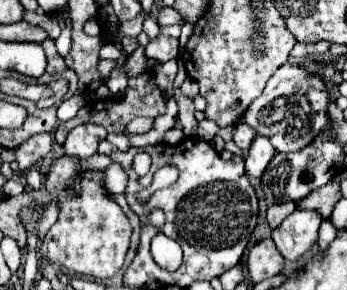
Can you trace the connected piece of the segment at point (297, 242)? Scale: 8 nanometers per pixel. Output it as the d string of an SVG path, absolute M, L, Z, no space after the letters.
M303 209L293 211L271 233L271 237L273 237L279 253L285 259L289 259L289 261L299 259L315 243L321 219L323 217L319 213L315 213L315 211L303 211Z

